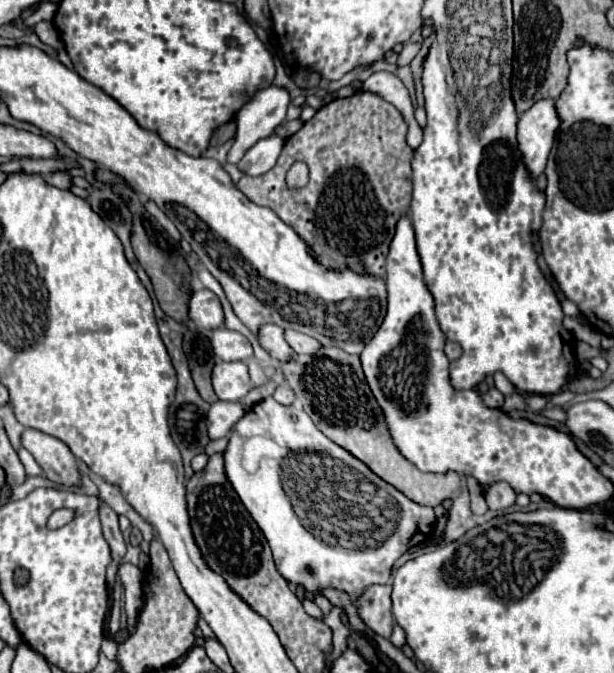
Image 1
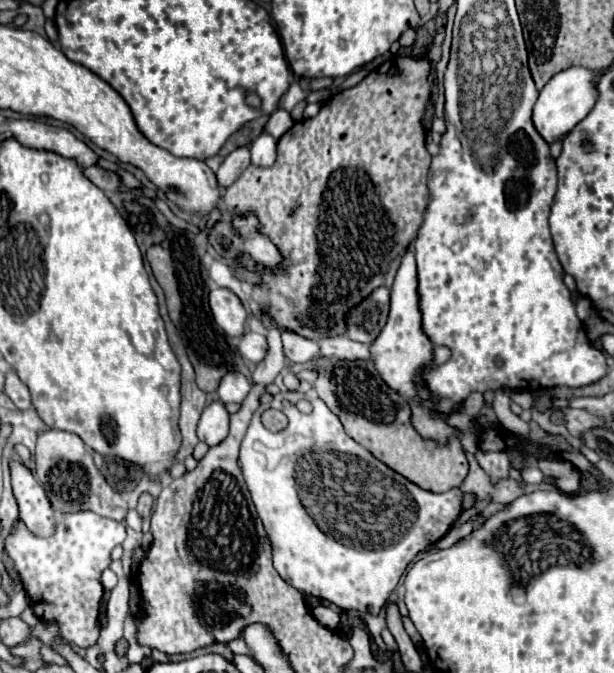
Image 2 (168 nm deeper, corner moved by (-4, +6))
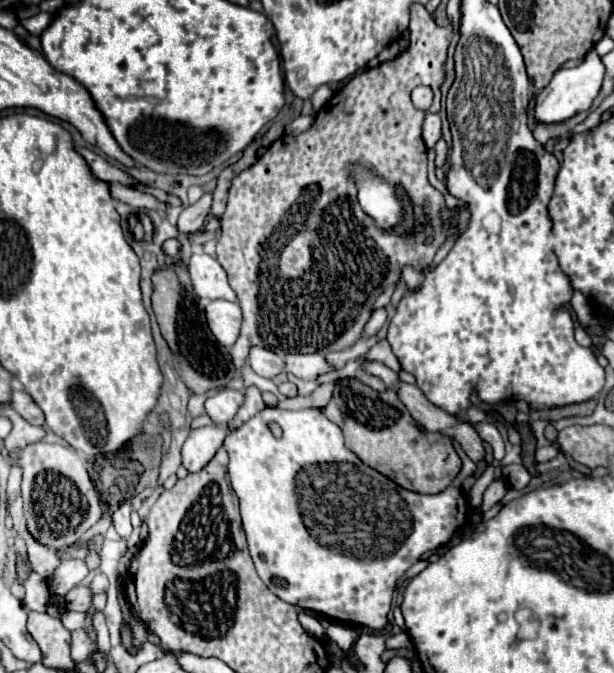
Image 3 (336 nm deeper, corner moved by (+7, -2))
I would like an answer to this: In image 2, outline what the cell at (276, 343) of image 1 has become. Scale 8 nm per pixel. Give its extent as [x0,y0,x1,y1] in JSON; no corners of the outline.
[282,331,318,363]

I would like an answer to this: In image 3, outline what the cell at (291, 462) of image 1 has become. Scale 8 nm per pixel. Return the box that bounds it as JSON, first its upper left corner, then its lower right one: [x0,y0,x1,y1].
[223,407,469,629]

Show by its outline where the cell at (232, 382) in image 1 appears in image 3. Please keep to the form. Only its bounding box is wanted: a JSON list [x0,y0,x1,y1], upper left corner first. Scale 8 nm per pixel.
[205,387,243,423]

